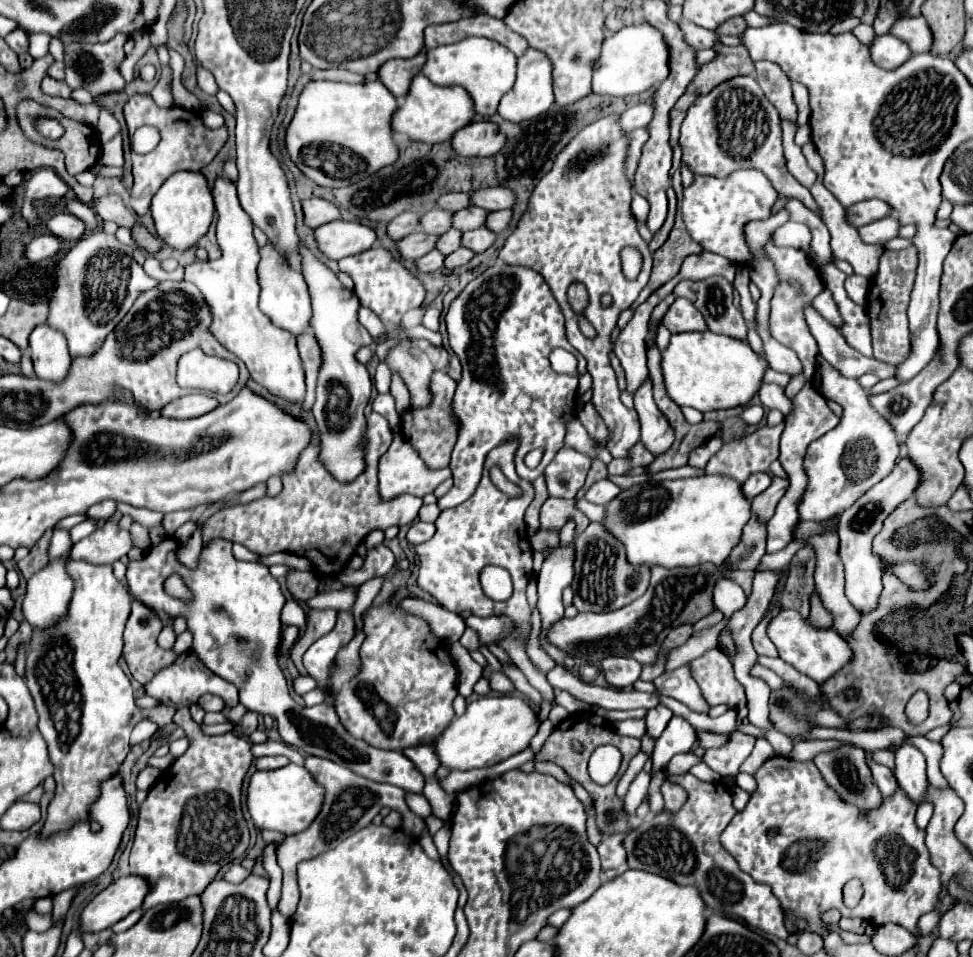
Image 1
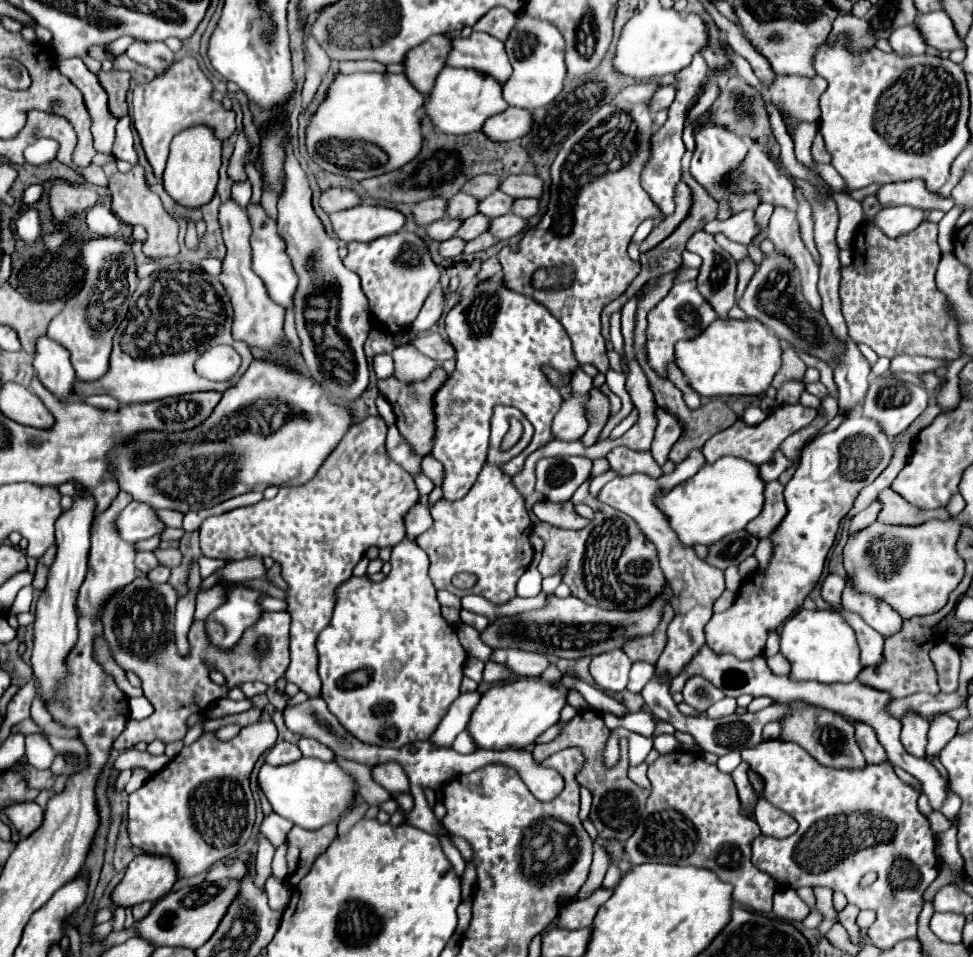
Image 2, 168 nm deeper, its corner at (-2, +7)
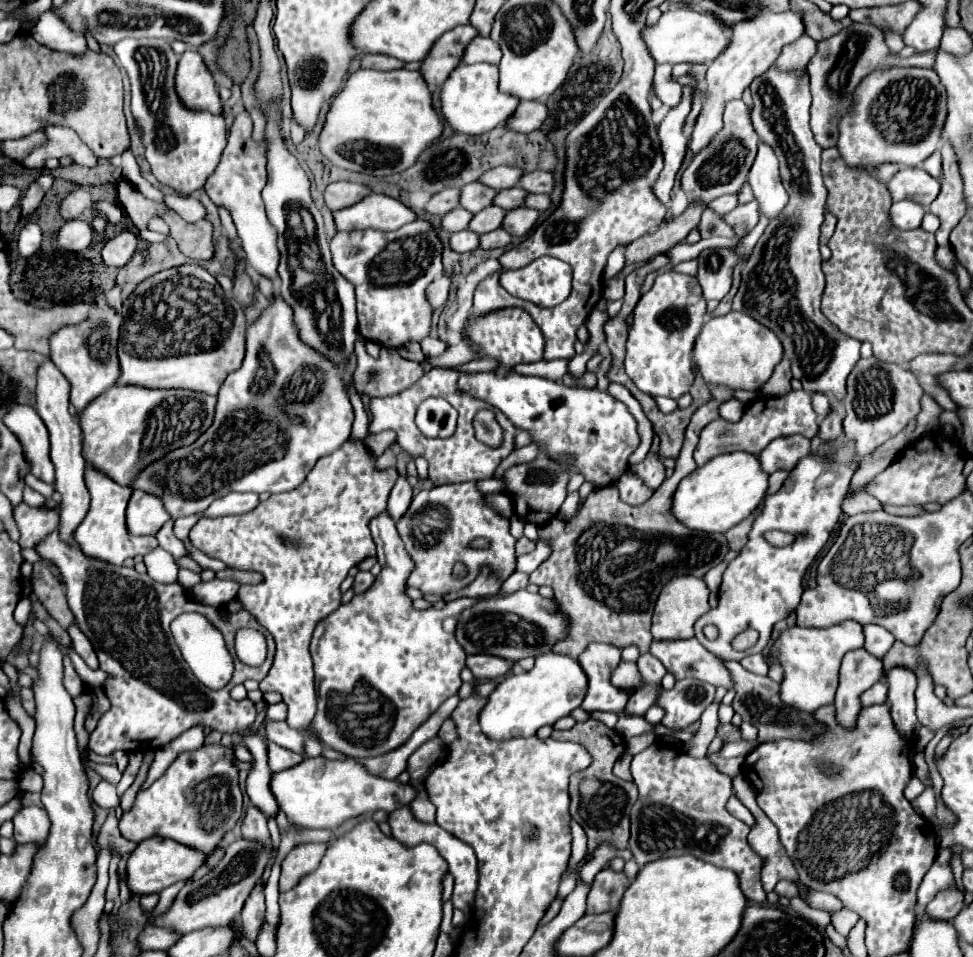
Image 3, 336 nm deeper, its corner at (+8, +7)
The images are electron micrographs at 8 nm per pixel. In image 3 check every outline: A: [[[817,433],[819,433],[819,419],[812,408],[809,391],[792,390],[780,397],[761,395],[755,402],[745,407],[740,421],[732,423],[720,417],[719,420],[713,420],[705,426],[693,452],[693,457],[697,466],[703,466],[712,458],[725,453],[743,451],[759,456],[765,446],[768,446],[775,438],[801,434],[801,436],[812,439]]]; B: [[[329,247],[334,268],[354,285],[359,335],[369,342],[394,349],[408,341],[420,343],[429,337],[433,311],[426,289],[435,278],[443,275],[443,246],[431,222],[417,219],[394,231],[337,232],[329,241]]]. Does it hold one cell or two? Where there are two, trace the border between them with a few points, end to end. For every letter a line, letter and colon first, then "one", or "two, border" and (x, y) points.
A: one
B: one

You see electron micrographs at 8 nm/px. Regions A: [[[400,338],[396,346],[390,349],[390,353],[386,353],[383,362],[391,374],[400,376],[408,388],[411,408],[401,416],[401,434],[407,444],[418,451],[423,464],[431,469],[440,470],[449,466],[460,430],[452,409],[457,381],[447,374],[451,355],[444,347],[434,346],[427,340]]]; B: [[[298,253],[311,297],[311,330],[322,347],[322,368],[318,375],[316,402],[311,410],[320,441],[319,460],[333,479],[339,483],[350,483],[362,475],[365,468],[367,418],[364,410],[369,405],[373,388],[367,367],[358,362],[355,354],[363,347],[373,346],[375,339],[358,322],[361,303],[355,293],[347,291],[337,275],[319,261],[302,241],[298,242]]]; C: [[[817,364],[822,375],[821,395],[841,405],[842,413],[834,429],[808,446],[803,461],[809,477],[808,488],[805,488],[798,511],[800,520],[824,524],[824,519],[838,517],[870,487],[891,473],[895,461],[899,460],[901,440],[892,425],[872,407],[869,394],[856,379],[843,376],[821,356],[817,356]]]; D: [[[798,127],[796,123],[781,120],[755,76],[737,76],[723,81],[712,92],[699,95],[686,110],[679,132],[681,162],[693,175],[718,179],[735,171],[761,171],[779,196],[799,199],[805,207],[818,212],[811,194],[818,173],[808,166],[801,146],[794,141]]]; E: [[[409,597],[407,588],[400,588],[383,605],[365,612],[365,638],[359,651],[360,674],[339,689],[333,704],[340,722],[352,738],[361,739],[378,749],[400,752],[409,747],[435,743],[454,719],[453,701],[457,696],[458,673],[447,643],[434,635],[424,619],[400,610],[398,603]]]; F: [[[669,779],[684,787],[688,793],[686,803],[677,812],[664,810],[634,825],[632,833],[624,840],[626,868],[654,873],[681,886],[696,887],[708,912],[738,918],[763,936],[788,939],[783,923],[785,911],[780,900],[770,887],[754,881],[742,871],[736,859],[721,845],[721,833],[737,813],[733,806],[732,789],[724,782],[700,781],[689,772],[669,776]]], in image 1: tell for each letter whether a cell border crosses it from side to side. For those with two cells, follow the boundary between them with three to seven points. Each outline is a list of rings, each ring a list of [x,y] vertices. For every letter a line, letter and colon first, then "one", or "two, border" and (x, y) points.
A: two, border (446, 372), (438, 370), (431, 376), (428, 389), (432, 400), (428, 405), (411, 408)
B: one
C: one
D: two, border (781, 120), (782, 152), (787, 170), (810, 190)
E: one
F: one

